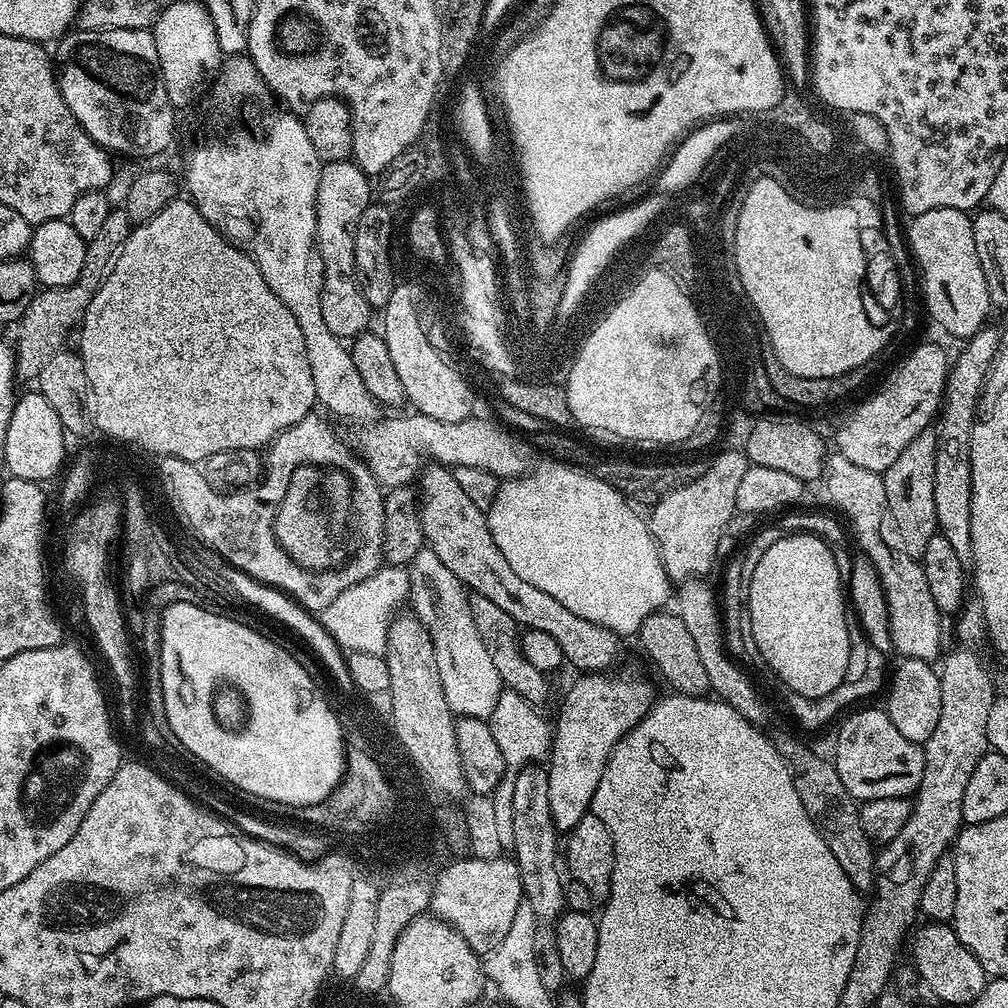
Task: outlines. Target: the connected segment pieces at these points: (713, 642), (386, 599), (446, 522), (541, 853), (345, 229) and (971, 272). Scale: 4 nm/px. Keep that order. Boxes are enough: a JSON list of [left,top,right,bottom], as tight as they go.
[[675,578,764,726],[318,563,410,655],[418,466,621,674],[511,763,565,925],[316,159,374,338],[906,208,994,338]]

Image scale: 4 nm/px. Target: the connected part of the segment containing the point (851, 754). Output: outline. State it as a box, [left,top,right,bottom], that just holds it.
[834,707,923,802]

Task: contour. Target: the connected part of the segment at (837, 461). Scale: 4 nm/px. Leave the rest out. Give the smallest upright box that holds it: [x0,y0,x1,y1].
[822,454,944,661]

